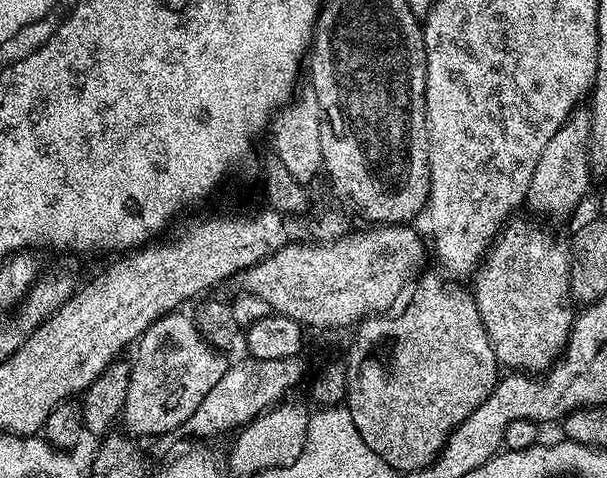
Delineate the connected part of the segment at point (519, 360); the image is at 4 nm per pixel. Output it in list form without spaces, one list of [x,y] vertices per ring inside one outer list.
[[[513,217],[476,267],[470,289],[501,367],[512,372],[547,372],[563,354],[574,317],[568,311],[568,251],[542,227]]]

